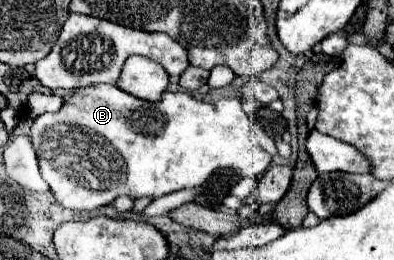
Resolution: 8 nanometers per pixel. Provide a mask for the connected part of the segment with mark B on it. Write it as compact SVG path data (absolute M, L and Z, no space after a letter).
M89 85L89 87L79 87L75 89L69 97L63 99L63 105L57 113L43 113L35 119L33 127L31 127L31 143L33 149L37 153L39 159L39 167L41 167L41 175L43 179L49 183L53 197L63 205L69 207L73 211L91 211L103 205L113 203L119 195L129 195L133 199L139 197L161 197L167 195L171 191L179 191L185 187L197 187L203 185L207 181L207 177L215 171L215 169L233 169L233 171L255 171L255 177L259 177L261 173L265 173L271 165L271 155L267 151L263 151L259 147L259 143L253 139L251 135L251 117L243 111L243 103L237 97L229 97L229 99L221 99L217 103L205 103L199 101L187 93L163 93L163 99L159 103L149 103L143 99L137 99L133 95L127 95L125 91L121 91L117 85Z

